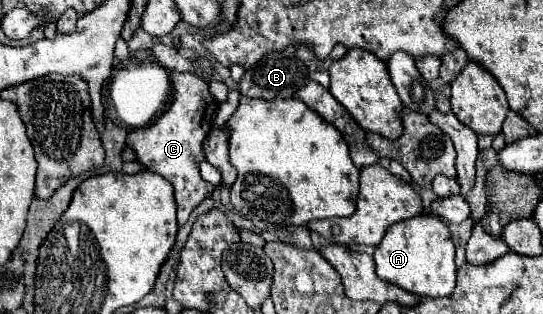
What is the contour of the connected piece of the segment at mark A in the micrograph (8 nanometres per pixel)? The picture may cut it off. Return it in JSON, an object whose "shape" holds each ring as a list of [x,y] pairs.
{"shape":[[[415,216],[389,226],[373,258],[381,280],[387,280],[415,296],[443,298],[451,296],[455,290],[455,246],[445,222],[439,218]]]}

